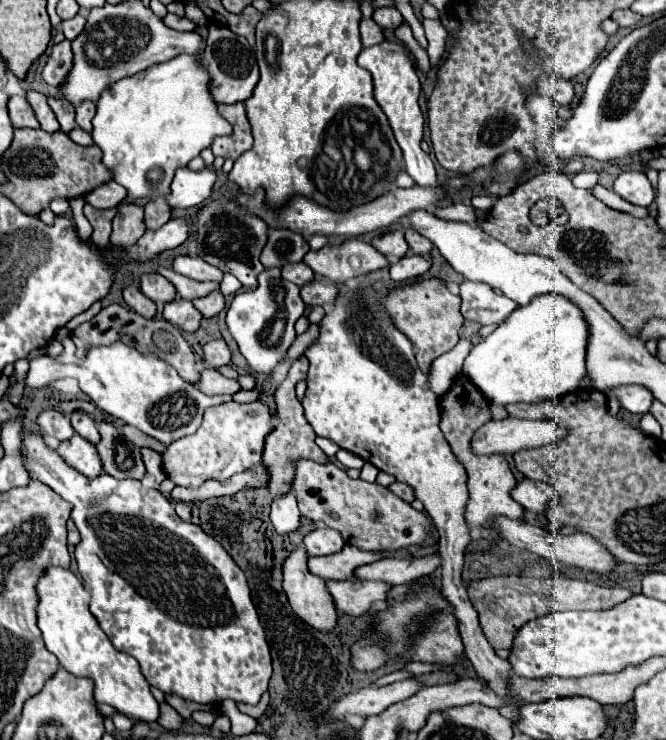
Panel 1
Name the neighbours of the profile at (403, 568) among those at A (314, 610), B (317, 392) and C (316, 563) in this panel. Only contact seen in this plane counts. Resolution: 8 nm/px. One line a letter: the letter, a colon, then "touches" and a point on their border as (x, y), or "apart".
A: apart
B: touches (440, 561)
C: touches (365, 564)

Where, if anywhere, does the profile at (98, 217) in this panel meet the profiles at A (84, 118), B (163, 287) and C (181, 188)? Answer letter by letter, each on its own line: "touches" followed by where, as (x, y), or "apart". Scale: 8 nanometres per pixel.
A: apart
B: apart
C: apart

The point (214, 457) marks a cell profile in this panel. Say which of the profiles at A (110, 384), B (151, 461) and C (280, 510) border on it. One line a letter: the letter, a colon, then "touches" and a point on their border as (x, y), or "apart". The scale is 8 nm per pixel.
A: touches (198, 427)
B: touches (162, 467)
C: apart

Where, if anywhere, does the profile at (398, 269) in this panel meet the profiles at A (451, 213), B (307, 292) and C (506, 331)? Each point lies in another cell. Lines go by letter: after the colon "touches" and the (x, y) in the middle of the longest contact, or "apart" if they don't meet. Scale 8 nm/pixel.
A: apart
B: apart
C: apart

